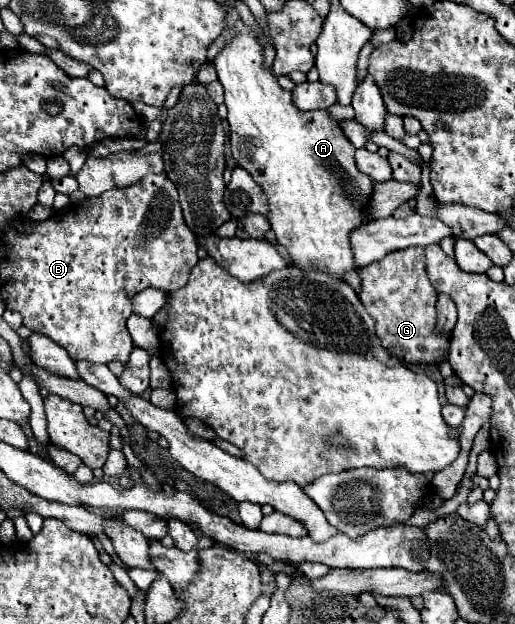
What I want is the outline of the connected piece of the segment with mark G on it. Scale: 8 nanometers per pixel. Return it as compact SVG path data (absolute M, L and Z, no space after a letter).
M405 248L399 252L387 254L383 260L363 266L361 276L361 302L367 312L377 322L377 336L381 336L383 346L397 356L403 364L411 362L441 362L447 358L449 338L435 334L435 302L437 292L427 280L423 268L423 248Z

